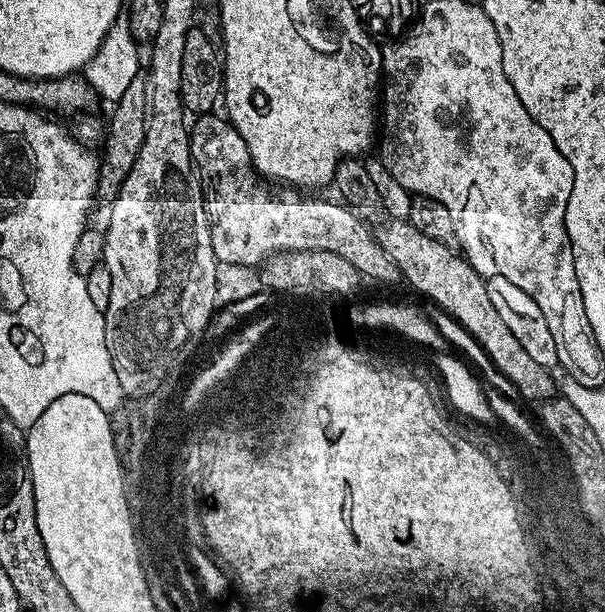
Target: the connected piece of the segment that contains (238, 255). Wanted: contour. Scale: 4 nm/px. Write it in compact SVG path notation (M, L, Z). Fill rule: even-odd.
M219 113L201 114L190 126L190 145L192 161L196 173L200 175L200 186L204 190L204 207L208 213L210 240L214 248L217 263L259 267L265 258L279 254L281 250L301 250L302 252L335 252L345 260L350 260L354 268L365 279L373 278L376 282L400 282L402 275L398 264L381 248L377 237L367 230L365 223L356 210L341 204L339 201L327 202L324 198L303 198L296 188L284 188L280 198L275 198L267 190L255 170L252 169L252 157L246 148L246 140Z

